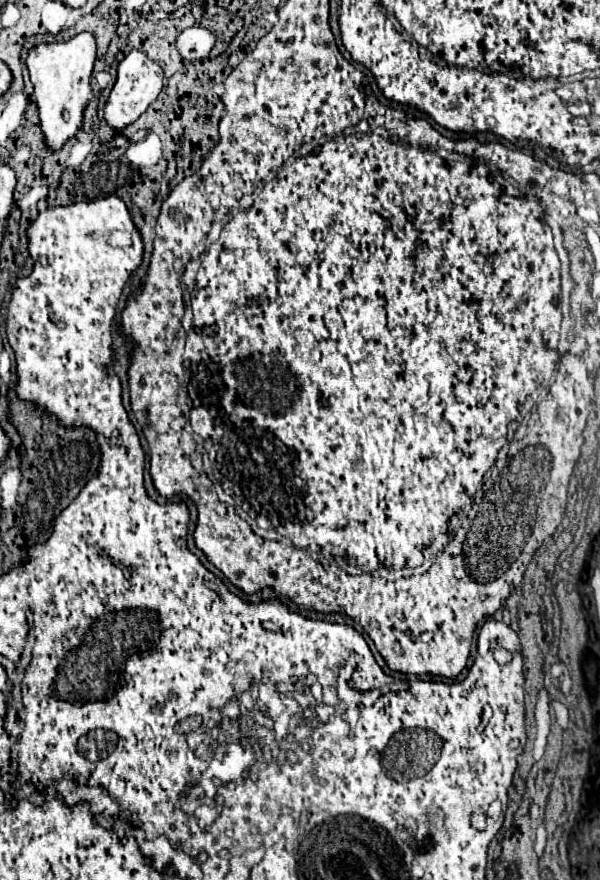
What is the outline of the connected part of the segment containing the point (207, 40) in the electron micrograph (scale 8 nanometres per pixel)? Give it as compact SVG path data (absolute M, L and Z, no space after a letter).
M189 27L177 37L177 49L181 57L197 61L205 59L215 45L215 35L203 27Z

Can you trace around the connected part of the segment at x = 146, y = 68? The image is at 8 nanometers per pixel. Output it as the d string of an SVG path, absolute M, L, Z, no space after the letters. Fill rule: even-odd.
M133 49L117 67L117 81L115 81L115 87L105 105L107 125L111 129L123 129L123 127L131 125L133 121L137 121L161 93L163 79L165 79L163 69L153 59L149 59L143 51Z

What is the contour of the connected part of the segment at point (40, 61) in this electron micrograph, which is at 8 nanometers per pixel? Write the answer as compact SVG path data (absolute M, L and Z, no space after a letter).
M81 31L75 37L59 43L37 43L27 53L27 69L35 87L35 101L39 105L41 129L49 149L61 149L61 145L81 129L83 109L93 97L91 93L91 71L95 63L95 35Z

